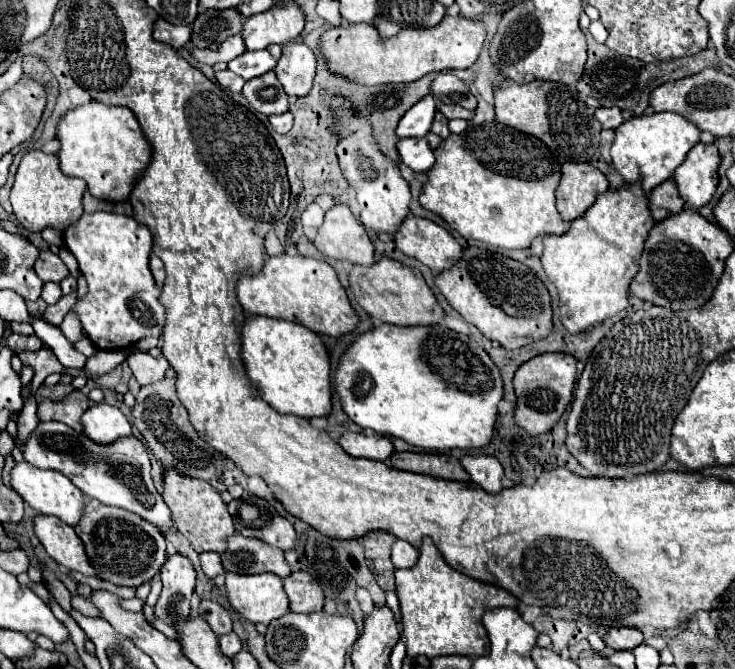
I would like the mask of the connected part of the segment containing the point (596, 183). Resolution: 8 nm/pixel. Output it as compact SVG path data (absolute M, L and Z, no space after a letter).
M563 163L563 177L557 189L557 211L563 221L575 221L595 203L597 195L605 193L607 177L589 163Z

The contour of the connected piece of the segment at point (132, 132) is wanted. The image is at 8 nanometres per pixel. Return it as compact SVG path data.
M89 101L67 111L57 123L57 141L61 143L59 149L59 167L69 177L81 177L87 183L87 189L93 197L103 201L125 201L133 189L137 175L147 167L151 157L151 147L145 141L145 135L139 127L139 121L127 107L109 107L99 101Z

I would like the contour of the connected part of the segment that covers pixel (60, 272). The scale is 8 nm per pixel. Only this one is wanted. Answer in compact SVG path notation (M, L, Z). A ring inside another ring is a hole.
M41 251L39 253L39 259L35 263L35 273L43 281L53 281L53 283L59 283L61 279L65 279L69 275L69 271L63 265L63 261L51 251Z

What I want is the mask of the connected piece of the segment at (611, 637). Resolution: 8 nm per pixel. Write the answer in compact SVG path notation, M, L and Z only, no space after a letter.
M621 627L621 629L611 629L603 637L603 641L607 647L611 647L615 651L631 651L643 643L643 633L633 627Z

